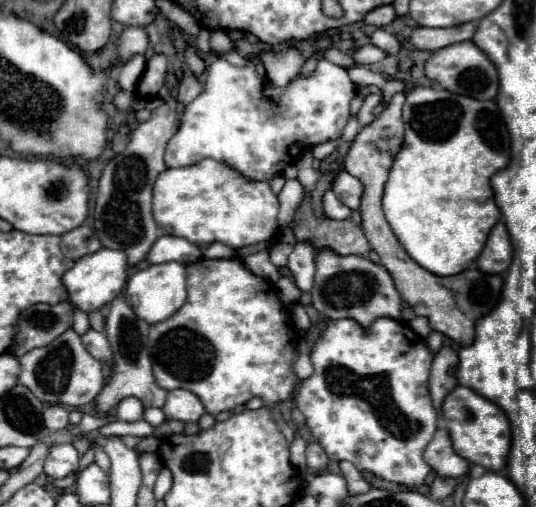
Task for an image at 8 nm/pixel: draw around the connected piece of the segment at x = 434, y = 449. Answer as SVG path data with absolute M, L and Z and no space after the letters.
M445 427L437 429L433 441L425 449L425 461L435 469L441 477L463 477L469 471L469 461L459 457L449 439L449 431Z

